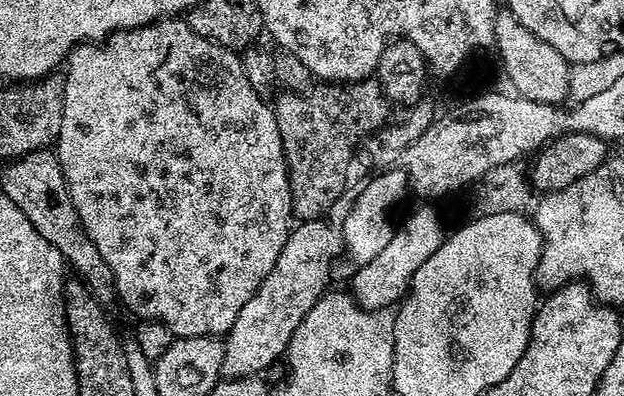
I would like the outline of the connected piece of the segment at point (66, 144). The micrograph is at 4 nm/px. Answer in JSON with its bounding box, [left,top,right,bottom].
[54,17,294,339]

